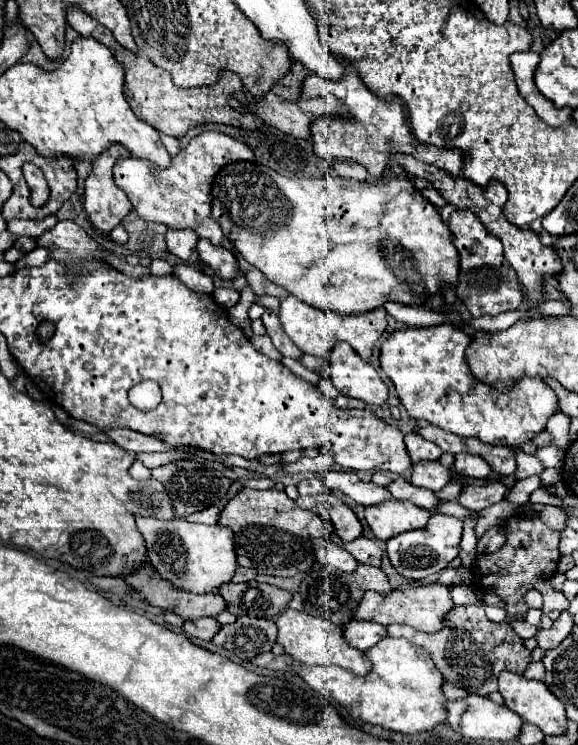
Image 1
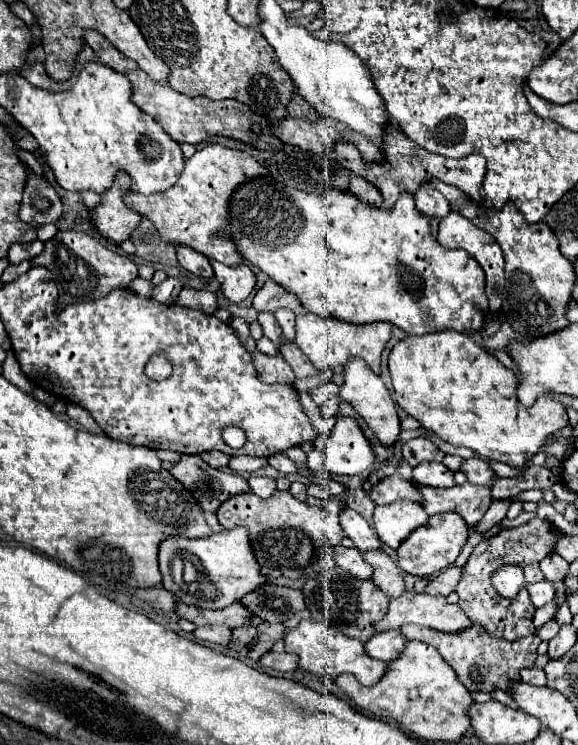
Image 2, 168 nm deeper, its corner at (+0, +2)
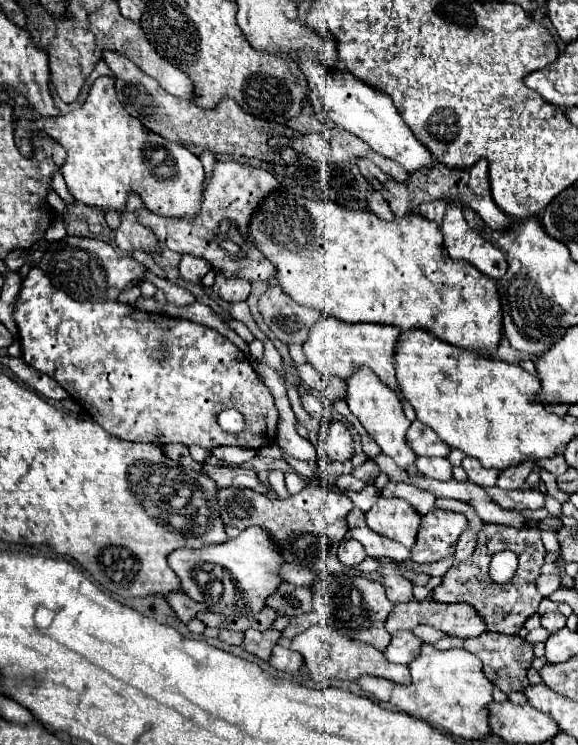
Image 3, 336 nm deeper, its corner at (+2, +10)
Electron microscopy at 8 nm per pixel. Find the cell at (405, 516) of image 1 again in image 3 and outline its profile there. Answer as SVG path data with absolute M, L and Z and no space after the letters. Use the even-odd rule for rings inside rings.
M378 497L378 501L366 513L366 521L374 533L398 541L408 549L412 549L420 529L420 515L408 501L402 499Z

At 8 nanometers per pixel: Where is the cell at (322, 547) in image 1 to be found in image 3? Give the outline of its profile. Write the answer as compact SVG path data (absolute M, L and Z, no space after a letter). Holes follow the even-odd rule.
M344 539L338 547L338 559L344 565L358 565L358 563L362 563L364 557L366 557L364 547L356 539Z

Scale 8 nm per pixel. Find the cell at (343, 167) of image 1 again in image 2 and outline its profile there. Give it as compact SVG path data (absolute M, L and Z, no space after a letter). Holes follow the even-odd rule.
M350 173L348 189L350 189L350 193L354 193L358 199L362 199L362 201L366 201L366 203L372 203L372 205L378 205L378 207L382 205L380 191L378 191L366 177L360 177L360 175Z

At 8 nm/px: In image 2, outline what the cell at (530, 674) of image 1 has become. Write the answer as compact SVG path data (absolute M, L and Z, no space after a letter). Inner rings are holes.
M536 667L522 669L522 671L520 671L520 679L522 679L524 683L530 683L530 685L546 685L544 671L542 671L542 669L536 669Z

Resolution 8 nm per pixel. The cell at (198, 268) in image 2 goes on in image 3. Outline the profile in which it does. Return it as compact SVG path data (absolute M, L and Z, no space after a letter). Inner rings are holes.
M184 255L180 261L180 275L182 275L182 279L186 279L190 283L200 283L208 271L210 271L210 267L204 259Z

